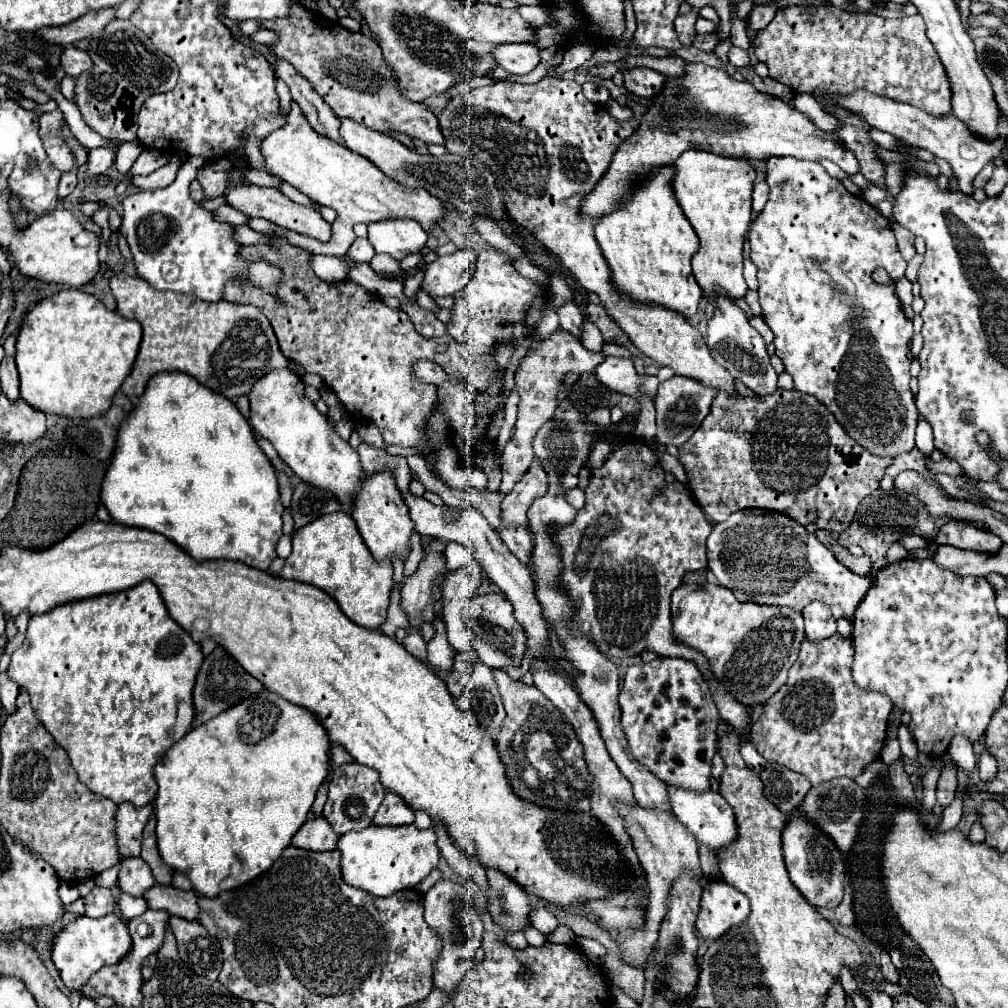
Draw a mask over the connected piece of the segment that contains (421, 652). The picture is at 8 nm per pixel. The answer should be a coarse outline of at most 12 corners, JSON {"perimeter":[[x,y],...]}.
{"perimeter":[[417,629],[407,633],[405,649],[425,661],[425,639]]}

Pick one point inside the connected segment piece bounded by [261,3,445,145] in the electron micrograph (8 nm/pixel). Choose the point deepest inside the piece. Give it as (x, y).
(347, 69)

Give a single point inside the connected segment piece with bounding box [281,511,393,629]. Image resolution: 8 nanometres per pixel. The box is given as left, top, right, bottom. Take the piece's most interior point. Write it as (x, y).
(329, 553)

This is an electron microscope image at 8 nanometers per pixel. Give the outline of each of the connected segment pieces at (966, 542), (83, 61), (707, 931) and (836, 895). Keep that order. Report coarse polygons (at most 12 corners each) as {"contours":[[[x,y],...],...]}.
{"contours":[[[967,521],[945,523],[937,545],[997,551],[995,533]],[[65,47],[61,67],[77,77],[91,67],[87,51]],[[725,881],[703,889],[697,935],[713,941],[749,915]],[[795,815],[783,831],[793,885],[813,907],[835,909],[845,857]]]}

